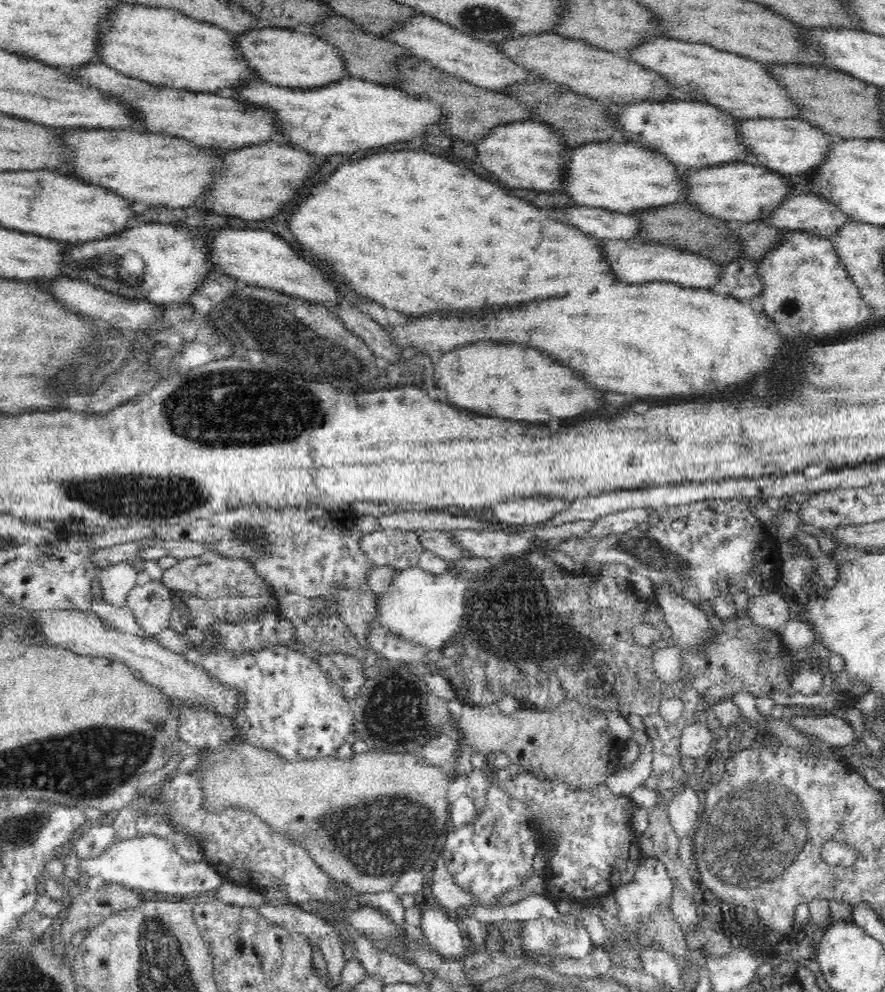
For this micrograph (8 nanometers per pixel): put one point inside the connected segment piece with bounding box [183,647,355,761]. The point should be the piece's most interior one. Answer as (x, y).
(293, 710)

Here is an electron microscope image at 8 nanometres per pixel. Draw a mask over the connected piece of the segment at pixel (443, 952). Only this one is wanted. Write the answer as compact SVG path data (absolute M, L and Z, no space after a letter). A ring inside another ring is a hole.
M430 908L421 912L423 942L443 958L458 960L463 956L464 940L454 915L444 908Z

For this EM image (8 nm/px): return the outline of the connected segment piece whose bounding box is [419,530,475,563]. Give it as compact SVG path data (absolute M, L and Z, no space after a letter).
M424 531L423 534L419 536L419 539L425 550L437 554L448 563L454 560L462 560L462 558L475 558L475 556L471 554L471 550L465 550L465 548L461 546L460 541L451 534L451 531Z

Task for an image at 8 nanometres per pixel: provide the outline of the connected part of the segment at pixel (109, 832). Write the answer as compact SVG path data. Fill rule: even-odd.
M98 824L85 828L80 835L72 840L70 848L80 859L96 858L116 841L118 841L117 832L112 824Z

